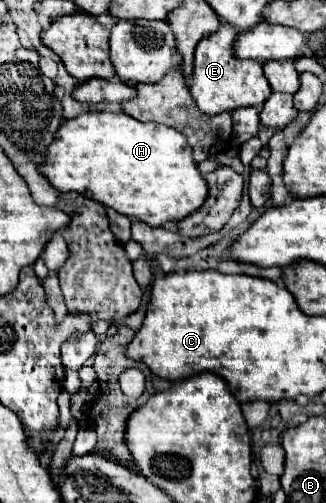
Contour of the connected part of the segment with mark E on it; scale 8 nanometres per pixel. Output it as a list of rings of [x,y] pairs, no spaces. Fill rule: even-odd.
[[[222,24],[214,34],[202,38],[196,46],[194,70],[188,78],[188,86],[198,108],[210,116],[218,112],[232,112],[242,106],[262,106],[272,94],[272,88],[262,74],[262,64],[258,60],[244,60],[234,54],[236,38],[238,30],[230,24]]]

